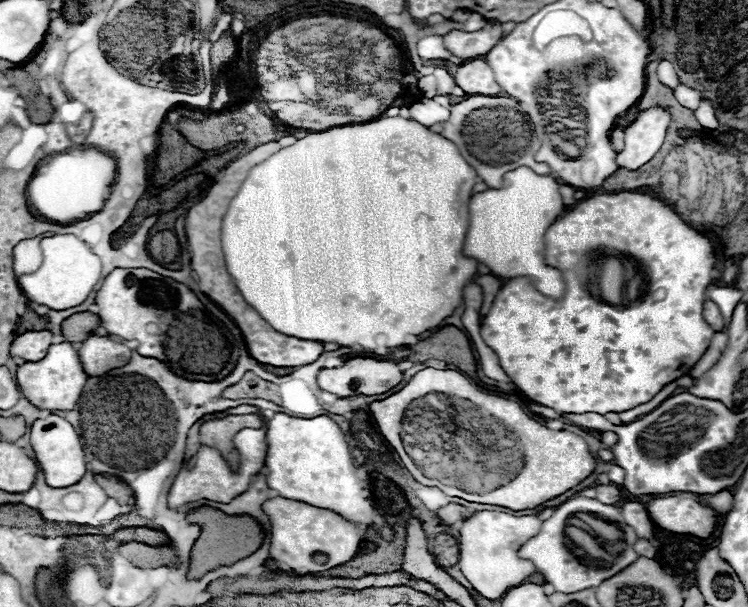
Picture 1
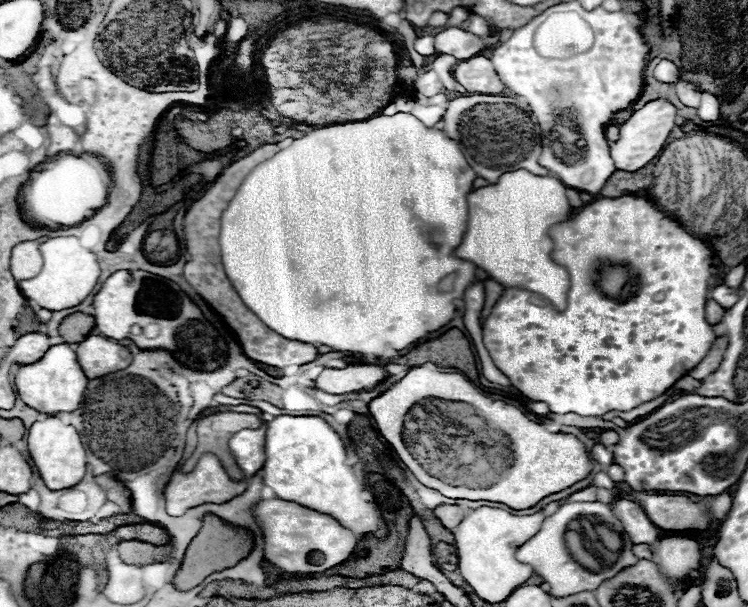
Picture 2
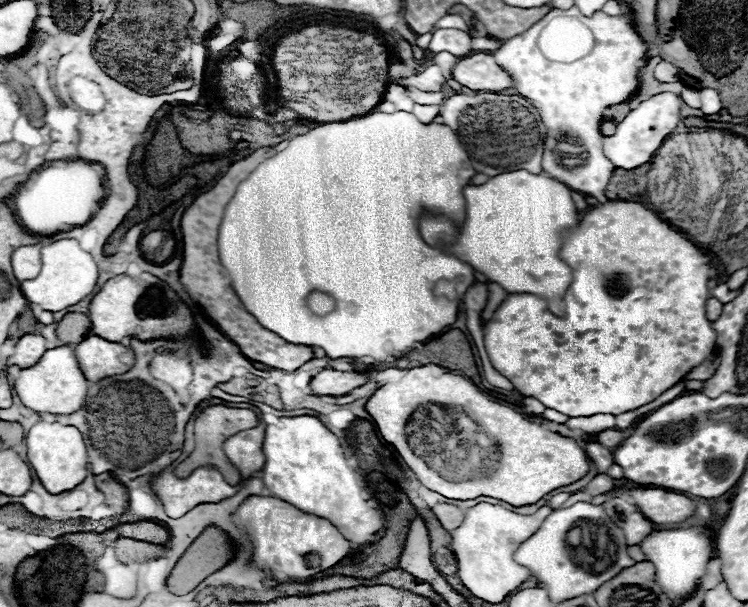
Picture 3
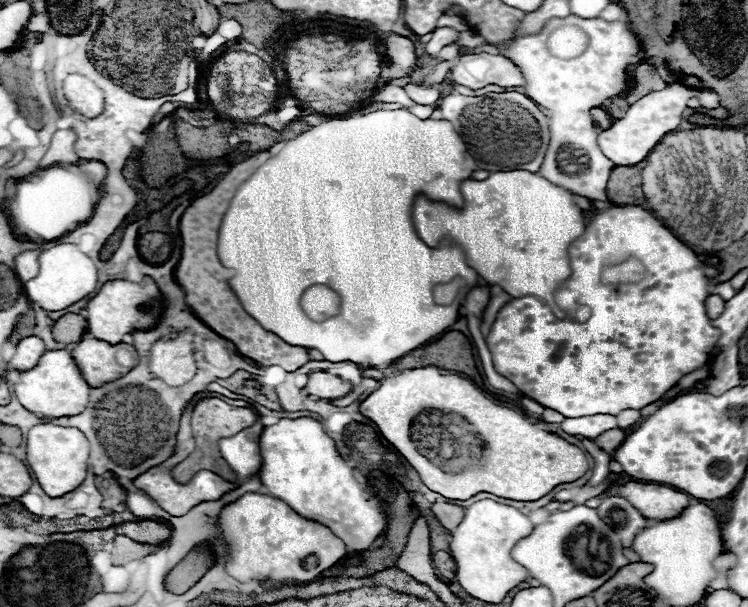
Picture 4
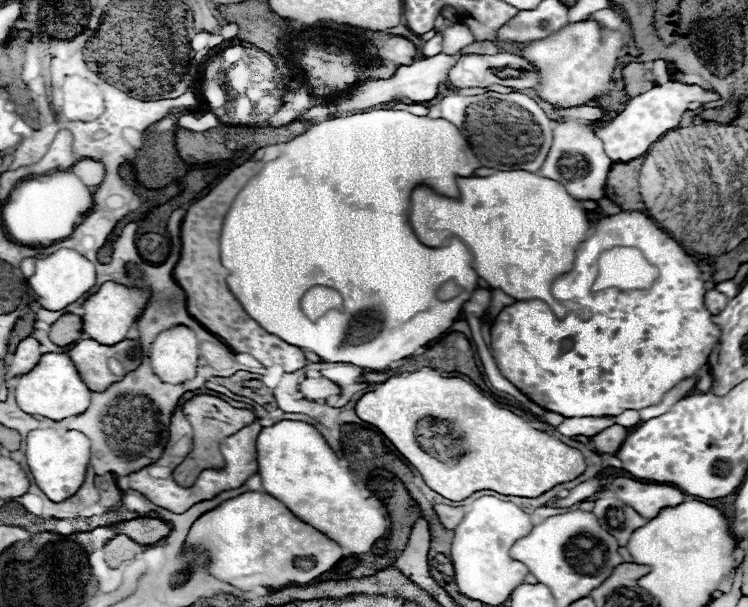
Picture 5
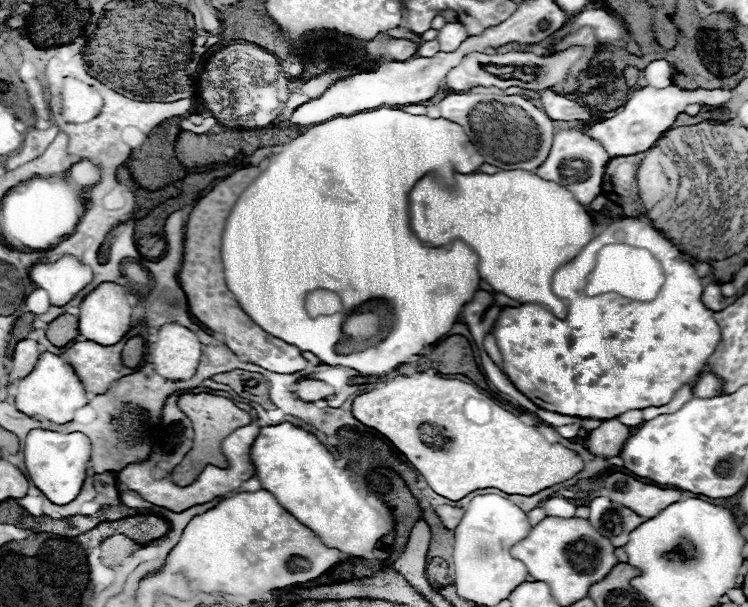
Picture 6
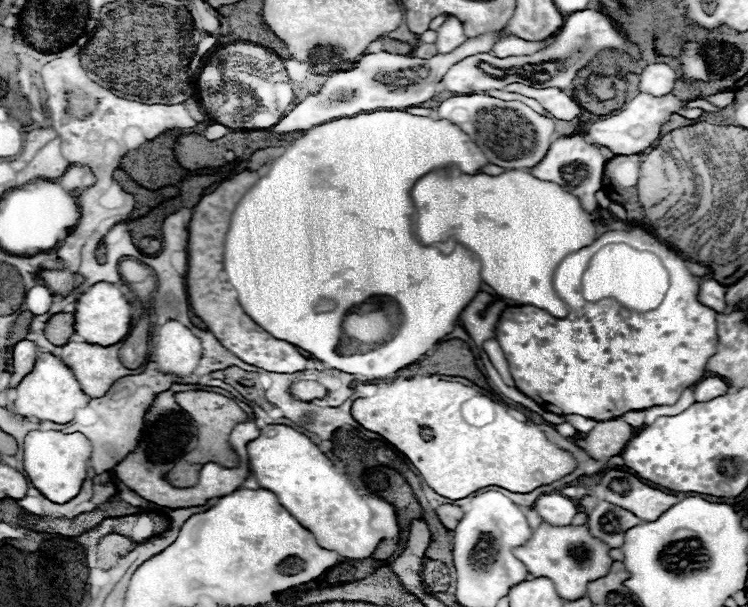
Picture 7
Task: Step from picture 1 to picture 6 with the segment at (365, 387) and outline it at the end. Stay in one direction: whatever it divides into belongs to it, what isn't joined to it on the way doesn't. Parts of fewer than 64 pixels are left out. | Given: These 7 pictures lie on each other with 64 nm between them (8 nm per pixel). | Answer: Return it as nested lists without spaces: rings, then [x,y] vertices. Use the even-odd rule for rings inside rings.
[[[303,379],[296,383],[294,386],[294,392],[298,394],[300,400],[304,402],[316,402],[316,400],[322,400],[322,398],[328,398],[332,394],[330,386],[324,384],[324,382],[318,382],[314,379]]]

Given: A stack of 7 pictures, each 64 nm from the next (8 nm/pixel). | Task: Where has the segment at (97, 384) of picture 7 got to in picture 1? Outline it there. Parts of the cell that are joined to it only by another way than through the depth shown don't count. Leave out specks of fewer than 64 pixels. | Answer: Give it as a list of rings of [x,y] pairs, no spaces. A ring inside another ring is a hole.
[[[90,336],[78,350],[82,368],[88,376],[102,376],[102,372],[126,366],[130,362],[130,354],[130,348],[112,340],[110,336]]]

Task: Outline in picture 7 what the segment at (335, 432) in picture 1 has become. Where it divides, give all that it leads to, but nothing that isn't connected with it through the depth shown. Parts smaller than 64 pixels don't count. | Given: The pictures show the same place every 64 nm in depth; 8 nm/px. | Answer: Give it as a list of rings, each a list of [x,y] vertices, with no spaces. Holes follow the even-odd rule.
[[[268,424],[266,428],[262,428],[260,430],[260,436],[258,438],[254,438],[250,444],[248,444],[248,462],[250,462],[250,472],[252,472],[252,476],[256,478],[256,482],[260,484],[260,488],[264,488],[264,490],[270,490],[270,492],[274,492],[276,496],[278,496],[278,502],[306,528],[306,530],[310,530],[312,532],[312,536],[316,538],[316,542],[322,546],[322,548],[326,548],[326,550],[334,550],[334,552],[338,552],[340,556],[344,556],[344,558],[352,558],[352,560],[364,560],[364,558],[370,558],[372,556],[372,552],[378,548],[378,544],[382,542],[384,539],[396,539],[396,538],[384,538],[384,532],[380,532],[381,527],[376,526],[377,524],[374,522],[377,518],[377,514],[372,511],[370,508],[370,503],[373,502],[374,497],[378,497],[376,495],[366,495],[360,496],[358,492],[356,492],[356,488],[352,486],[352,482],[344,476],[344,474],[340,474],[336,468],[334,468],[334,464],[320,452],[320,448],[308,438],[308,436],[304,436],[304,434],[300,434],[300,432],[296,432],[294,428],[290,428],[290,426],[284,426],[284,424]]]

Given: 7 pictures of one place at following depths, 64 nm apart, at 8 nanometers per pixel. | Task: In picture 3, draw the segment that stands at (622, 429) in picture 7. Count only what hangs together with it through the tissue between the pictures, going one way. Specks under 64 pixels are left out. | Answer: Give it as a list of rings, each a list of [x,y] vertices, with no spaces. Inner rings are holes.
[[[604,430],[604,432],[600,432],[596,436],[596,442],[606,446],[606,448],[610,448],[610,450],[616,448],[618,444],[622,444],[622,440],[624,440],[624,432],[622,430]]]

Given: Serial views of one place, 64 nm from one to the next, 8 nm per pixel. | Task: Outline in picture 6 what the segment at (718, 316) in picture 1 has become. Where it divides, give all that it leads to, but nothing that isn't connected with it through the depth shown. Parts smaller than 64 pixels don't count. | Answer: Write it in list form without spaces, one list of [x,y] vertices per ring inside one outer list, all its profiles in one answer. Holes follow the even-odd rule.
[[[710,282],[704,286],[704,292],[702,292],[702,302],[706,308],[710,308],[712,312],[720,312],[722,308],[726,308],[726,304],[730,304],[730,300],[722,294],[720,286]]]

